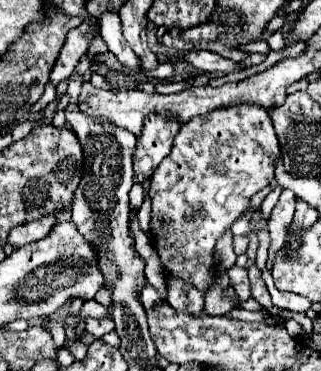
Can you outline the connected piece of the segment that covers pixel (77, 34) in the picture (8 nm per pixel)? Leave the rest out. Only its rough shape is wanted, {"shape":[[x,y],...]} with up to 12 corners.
{"shape":[[68,31],[50,81],[68,79],[88,51],[82,31]]}

